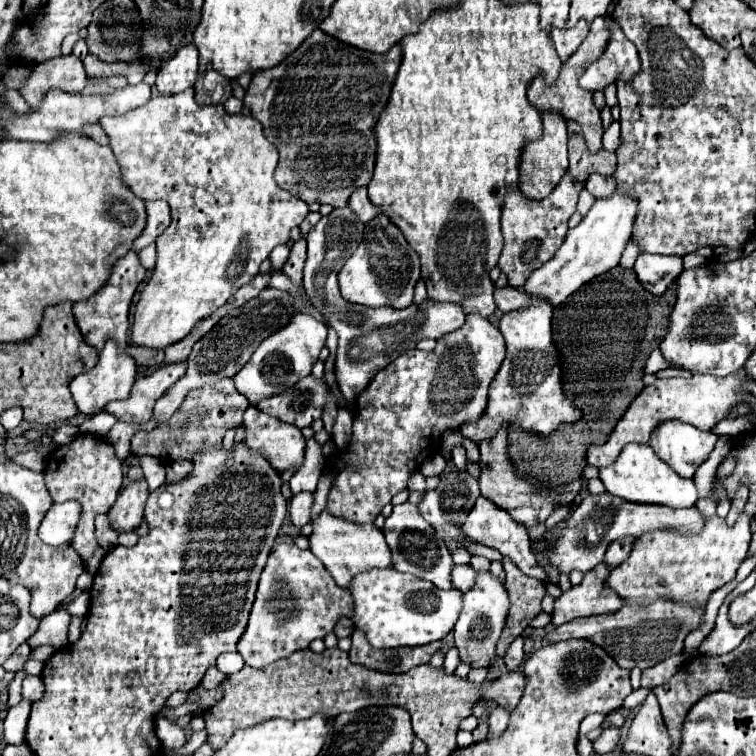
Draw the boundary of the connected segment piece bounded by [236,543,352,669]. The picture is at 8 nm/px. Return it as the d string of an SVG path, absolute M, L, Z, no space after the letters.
M280 543L262 571L250 621L236 649L246 665L260 669L298 649L306 649L314 639L324 639L340 615L352 615L350 593L334 583L330 571L322 567L322 561L310 549Z

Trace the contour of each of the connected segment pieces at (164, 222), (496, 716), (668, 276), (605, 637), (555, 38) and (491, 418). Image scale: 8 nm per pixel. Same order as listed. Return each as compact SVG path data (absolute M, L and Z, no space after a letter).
M144 201L146 205L146 227L138 239L134 239L134 251L140 251L156 241L158 235L170 225L170 207L166 201Z
M496 705L496 707L490 711L490 715L488 715L490 733L492 733L492 735L500 735L500 733L506 729L508 719L510 719L510 711L508 711L506 707L502 707L502 705Z
M640 253L634 263L634 271L648 291L662 295L666 287L682 273L682 257Z
M656 599L646 605L624 605L616 613L594 615L586 619L572 619L562 627L550 629L544 637L548 641L566 641L572 637L584 637L600 645L612 659L618 661L622 669L648 669L656 663L680 653L684 649L684 639L696 627L702 625L704 605L686 605L674 599Z
M580 19L574 29L552 29L550 31L550 39L562 61L566 61L576 51L576 47L586 39L588 29L590 29L590 23L586 23L586 19Z
M528 295L528 305L504 313L500 319L500 331L506 341L506 359L490 385L488 407L478 423L464 423L460 433L472 441L490 439L502 423L518 423L524 429L540 435L550 435L562 423L574 423L580 419L580 411L566 401L560 383L560 365L552 343L552 305L538 295Z

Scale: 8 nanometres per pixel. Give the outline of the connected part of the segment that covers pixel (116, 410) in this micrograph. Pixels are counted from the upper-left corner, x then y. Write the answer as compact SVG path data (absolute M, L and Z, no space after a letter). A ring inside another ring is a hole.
M170 363L134 381L130 397L108 403L106 411L116 415L120 421L146 423L152 417L154 403L186 373L188 363Z

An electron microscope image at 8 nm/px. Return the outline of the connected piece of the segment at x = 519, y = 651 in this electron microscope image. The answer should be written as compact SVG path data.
M524 637L510 643L510 647L508 647L506 655L504 655L504 663L506 663L506 667L510 671L518 669L518 665L522 665L522 661L524 661Z

